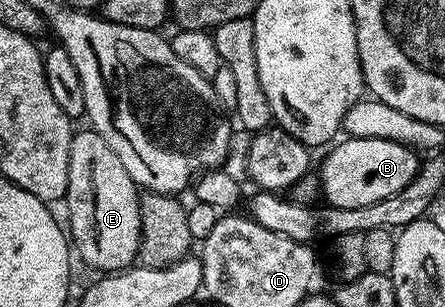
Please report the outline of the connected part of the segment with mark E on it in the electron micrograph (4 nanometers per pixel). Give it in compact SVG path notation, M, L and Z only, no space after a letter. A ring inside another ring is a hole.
M93 127L88 129L78 128L74 132L71 139L71 155L69 156L69 166L67 167L67 191L63 198L63 205L69 208L69 225L67 221L67 233L71 238L72 244L75 246L75 253L82 257L87 264L93 269L101 269L102 274L108 275L116 273L123 269L128 269L138 260L141 252L141 197L139 196L139 187L131 179L131 175L127 175L127 167L123 167L123 163L120 161L115 151L107 145L103 135L96 131Z

